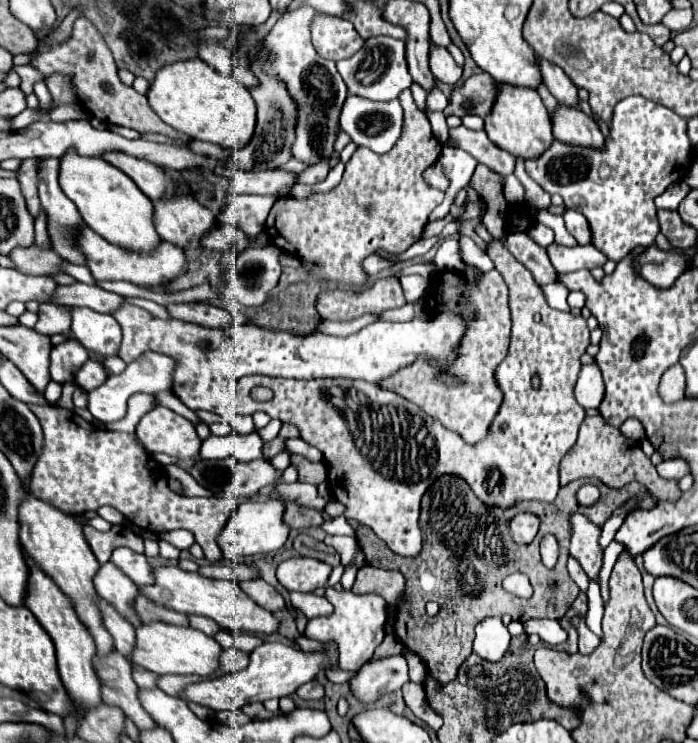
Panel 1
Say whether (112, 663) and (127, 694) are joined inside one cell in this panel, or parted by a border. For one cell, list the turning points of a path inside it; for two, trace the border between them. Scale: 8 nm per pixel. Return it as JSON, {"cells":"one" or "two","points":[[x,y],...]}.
{"cells":"one","points":[[122,669]]}

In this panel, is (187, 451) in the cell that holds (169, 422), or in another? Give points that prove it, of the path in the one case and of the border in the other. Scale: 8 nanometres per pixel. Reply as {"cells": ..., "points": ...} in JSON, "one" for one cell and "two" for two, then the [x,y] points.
{"cells":"one","points":[[163,432]]}

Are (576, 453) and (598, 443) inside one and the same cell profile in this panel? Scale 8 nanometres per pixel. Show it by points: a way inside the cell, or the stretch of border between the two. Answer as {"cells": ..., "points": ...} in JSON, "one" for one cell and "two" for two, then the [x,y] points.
{"cells":"one","points":[[588,453]]}

